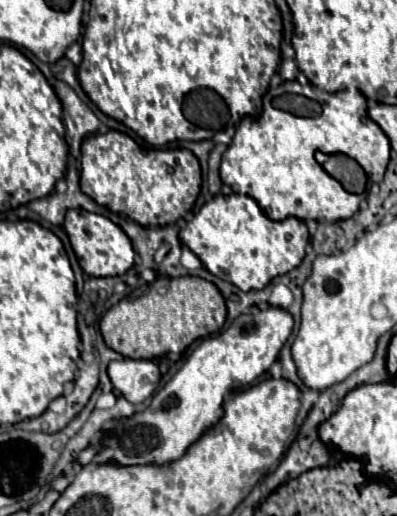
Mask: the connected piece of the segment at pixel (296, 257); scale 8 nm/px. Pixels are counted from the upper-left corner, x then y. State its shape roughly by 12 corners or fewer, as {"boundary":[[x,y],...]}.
{"boundary":[[252,197],[210,199],[180,241],[250,291],[296,269],[310,233]]}

